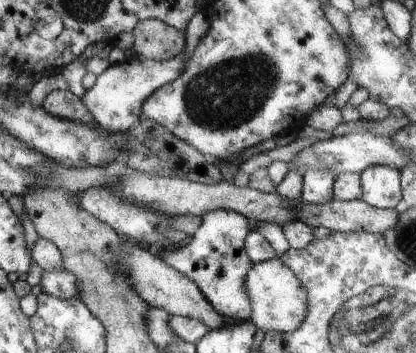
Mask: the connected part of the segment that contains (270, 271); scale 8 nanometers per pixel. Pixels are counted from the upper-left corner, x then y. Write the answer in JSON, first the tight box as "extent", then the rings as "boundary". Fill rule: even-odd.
{"extent":[245,257,308,334],"boundary":[[[279,257],[255,263],[247,273],[245,289],[251,299],[250,319],[258,329],[285,334],[296,331],[305,320],[308,309],[306,288]]]}

